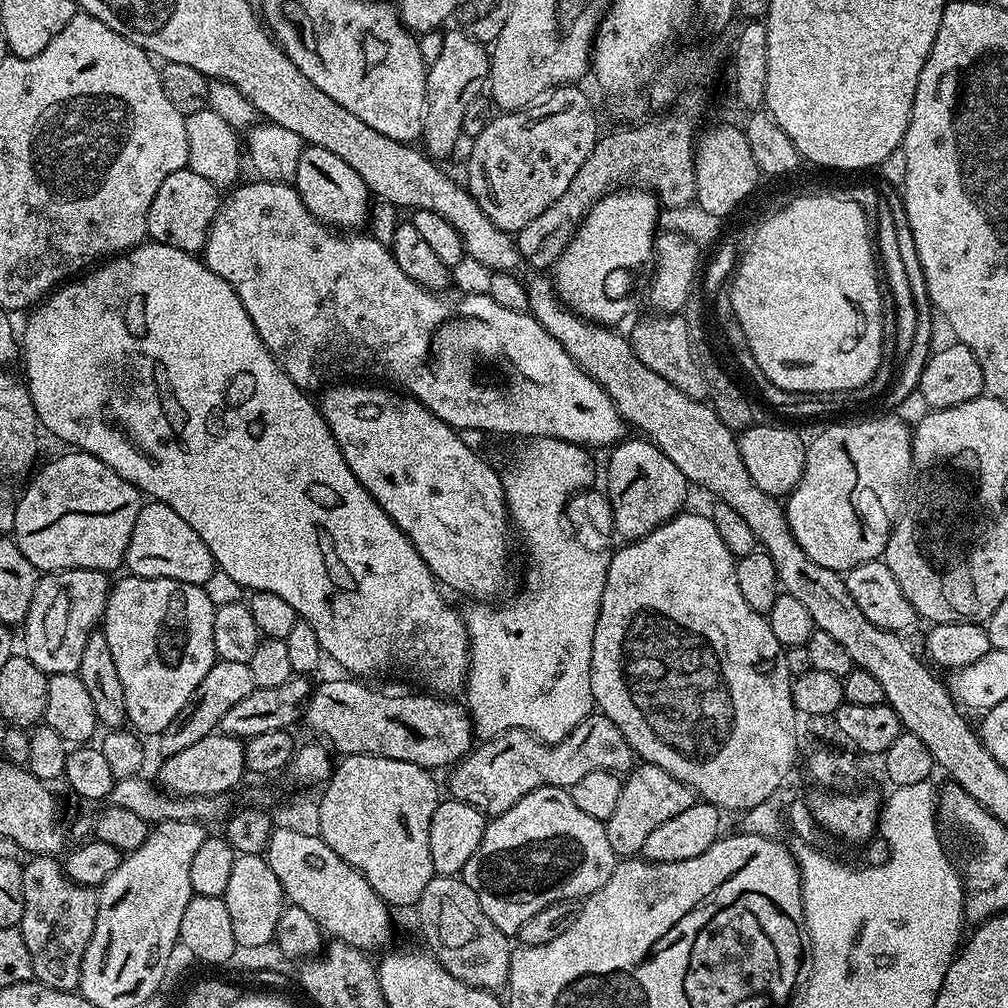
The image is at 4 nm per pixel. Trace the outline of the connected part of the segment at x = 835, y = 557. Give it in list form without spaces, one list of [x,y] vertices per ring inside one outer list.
[[[880,416],[877,420],[832,424],[822,429],[813,440],[807,441],[804,473],[796,483],[796,489],[786,497],[788,525],[798,546],[802,546],[818,566],[826,566],[841,574],[859,564],[881,559],[902,511],[900,491],[904,483],[906,488],[912,475],[912,432],[898,417]]]

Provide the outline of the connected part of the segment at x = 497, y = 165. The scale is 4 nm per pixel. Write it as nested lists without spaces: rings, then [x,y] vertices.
[[[575,83],[553,88],[547,98],[520,109],[518,112],[504,112],[493,115],[486,130],[471,141],[472,153],[468,156],[468,193],[482,206],[482,214],[498,226],[498,230],[509,234],[522,231],[534,218],[538,218],[547,207],[558,202],[558,198],[569,189],[574,174],[582,167],[598,139],[596,132],[596,112],[592,100],[576,88]]]

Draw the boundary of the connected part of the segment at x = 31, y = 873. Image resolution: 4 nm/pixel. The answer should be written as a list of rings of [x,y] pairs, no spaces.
[[[33,855],[29,860],[22,870],[24,909],[18,927],[26,938],[26,950],[30,950],[32,975],[54,990],[75,992],[80,987],[82,958],[90,934],[94,934],[100,897],[97,889],[76,884],[64,875],[63,863],[55,855]]]

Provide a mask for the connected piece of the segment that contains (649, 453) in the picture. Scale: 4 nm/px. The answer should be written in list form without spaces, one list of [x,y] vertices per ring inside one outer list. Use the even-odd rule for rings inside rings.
[[[625,438],[615,445],[611,449],[612,457],[608,460],[608,486],[606,486],[606,493],[613,510],[615,535],[617,537],[620,535],[621,541],[624,542],[640,540],[658,526],[665,524],[666,521],[679,516],[682,509],[687,505],[684,503],[687,502],[688,491],[690,491],[689,482],[682,474],[682,470],[678,470],[678,466],[674,466],[674,462],[670,462],[670,458],[666,458],[666,454],[662,454],[662,450],[657,444],[653,444],[647,438],[632,439]]]

